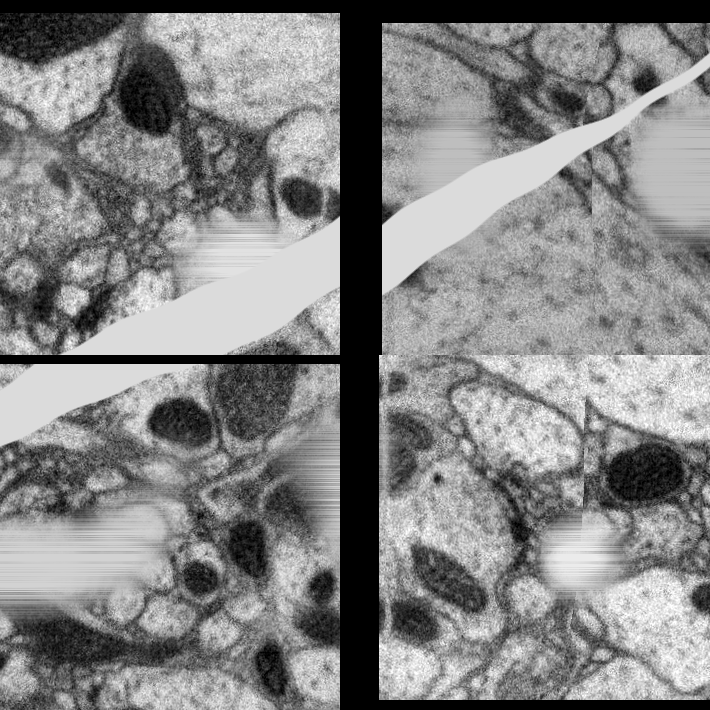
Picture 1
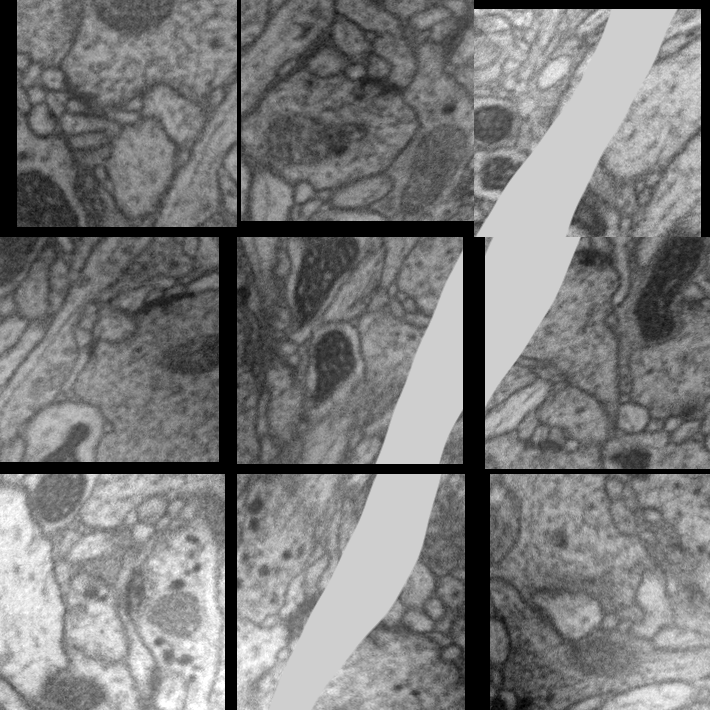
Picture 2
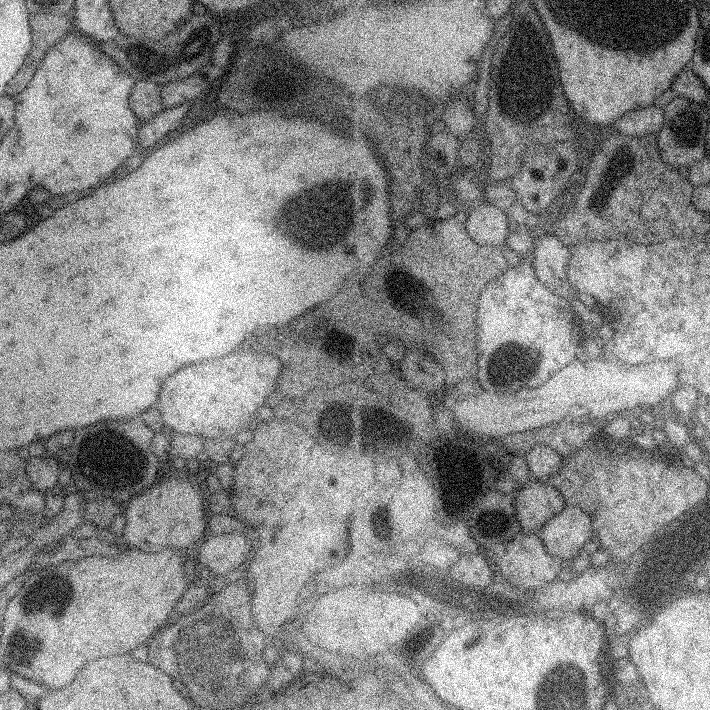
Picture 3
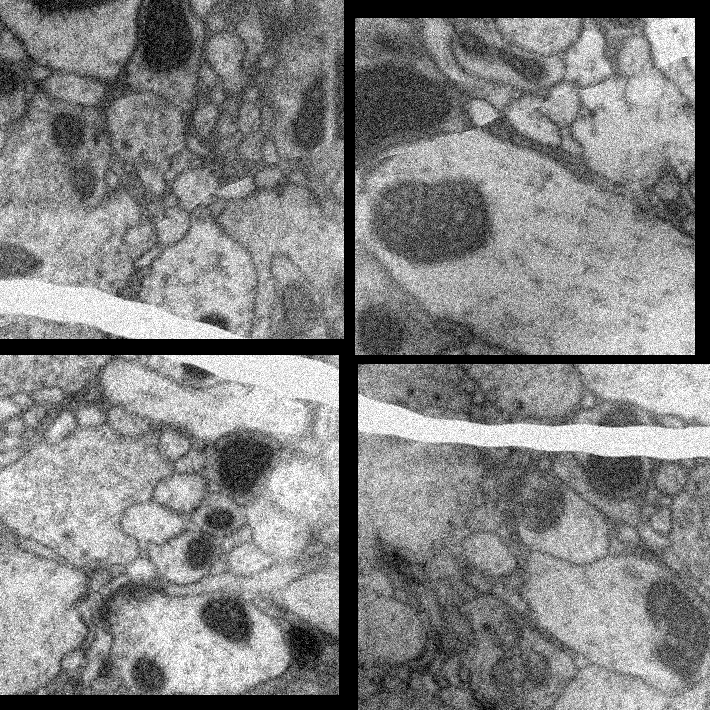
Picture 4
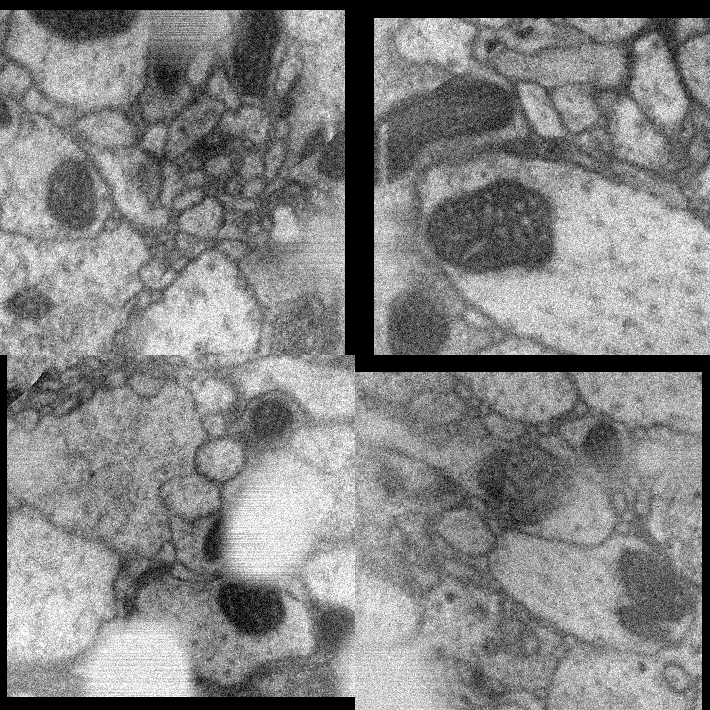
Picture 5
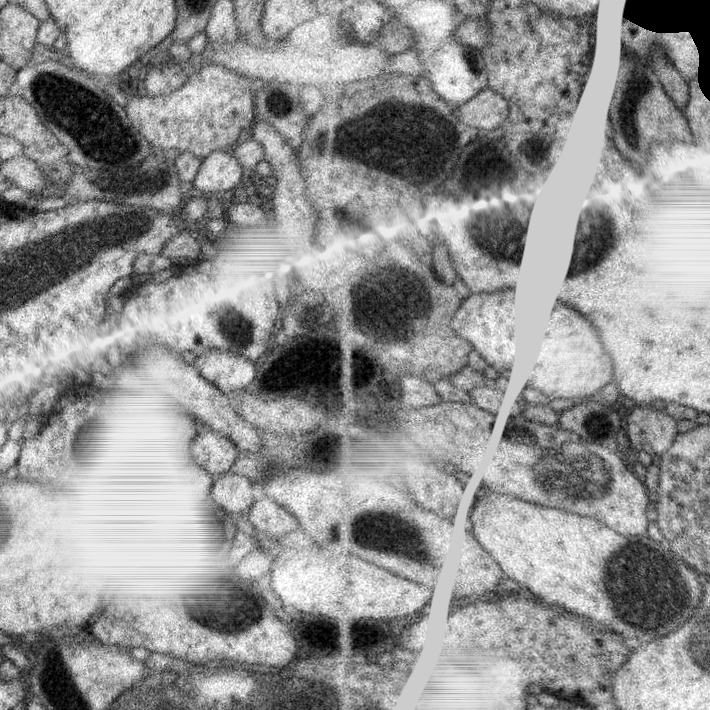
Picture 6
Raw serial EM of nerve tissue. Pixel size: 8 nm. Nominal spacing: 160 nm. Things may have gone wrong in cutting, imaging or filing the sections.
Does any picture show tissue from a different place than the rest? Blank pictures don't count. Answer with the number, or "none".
2

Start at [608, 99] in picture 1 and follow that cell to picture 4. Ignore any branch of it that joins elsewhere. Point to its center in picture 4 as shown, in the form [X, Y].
[561, 102]

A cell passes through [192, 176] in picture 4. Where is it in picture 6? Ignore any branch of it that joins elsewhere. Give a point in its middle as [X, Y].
[219, 171]

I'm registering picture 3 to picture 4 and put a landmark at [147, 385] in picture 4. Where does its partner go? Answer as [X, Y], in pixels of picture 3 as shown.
[557, 385]

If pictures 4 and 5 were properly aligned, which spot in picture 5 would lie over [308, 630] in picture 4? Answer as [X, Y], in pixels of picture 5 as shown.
[331, 617]

